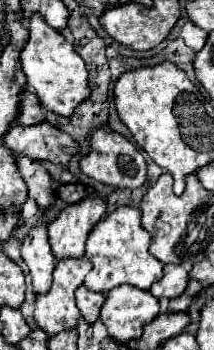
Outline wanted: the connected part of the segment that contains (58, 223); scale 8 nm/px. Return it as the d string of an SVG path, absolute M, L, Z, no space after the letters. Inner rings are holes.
M97 195L83 199L61 209L57 219L49 223L49 241L53 255L63 257L83 257L85 239L93 225L105 215L105 201Z

